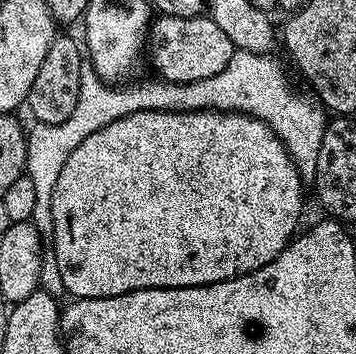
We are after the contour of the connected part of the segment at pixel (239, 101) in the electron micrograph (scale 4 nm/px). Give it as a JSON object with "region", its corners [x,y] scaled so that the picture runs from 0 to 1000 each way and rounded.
{"region":[[[663,138],[654,161],[643,161],[643,184],[632,184],[621,206],[598,206],[598,218],[565,218],[565,229],[528,234],[461,234],[444,218],[421,218],[393,234],[326,240],[278,220],[256,186],[233,186],[228,254],[216,260],[216,299],[205,319],[171,342],[171,353],[98,347],[93,364],[76,370],[70,503],[93,517],[101,559],[81,627],[110,650],[112,664],[152,667],[143,610],[149,523],[160,523],[160,500],[171,500],[171,477],[183,477],[194,432],[205,432],[205,421],[216,421],[216,410],[228,410],[250,376],[272,376],[272,364],[295,364],[295,353],[317,342],[340,342],[374,319],[410,314],[671,314],[683,325],[705,325],[756,353],[756,364],[767,364],[767,376],[795,401],[840,483],[843,506],[882,508],[890,444],[902,435],[902,387],[919,362],[921,328],[904,299],[882,288],[874,294],[834,260],[817,257],[781,172],[761,164],[758,153]]]}

